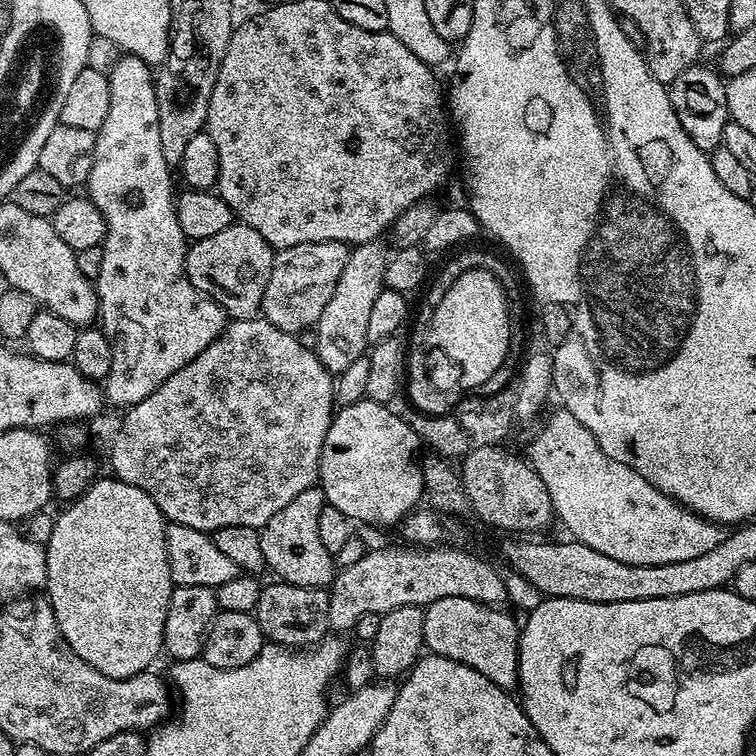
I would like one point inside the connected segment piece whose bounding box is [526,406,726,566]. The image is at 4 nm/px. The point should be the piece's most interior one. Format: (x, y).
(611, 508)

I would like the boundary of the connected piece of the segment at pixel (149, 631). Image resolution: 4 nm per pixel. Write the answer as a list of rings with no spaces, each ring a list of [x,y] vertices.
[[[97,478],[88,485],[88,489],[77,500],[71,501],[54,519],[54,534],[50,534],[50,542],[46,545],[46,570],[48,571],[48,583],[46,585],[46,599],[52,605],[54,618],[64,635],[64,641],[72,649],[78,658],[82,658],[94,670],[106,674],[110,678],[130,678],[139,672],[149,671],[153,667],[156,655],[161,655],[164,646],[164,623],[166,622],[166,610],[170,606],[172,589],[174,587],[170,578],[171,562],[168,561],[166,550],[166,534],[164,533],[166,521],[162,510],[146,494],[146,490],[138,490],[138,486],[130,486],[130,482],[122,482],[115,478],[103,480]]]

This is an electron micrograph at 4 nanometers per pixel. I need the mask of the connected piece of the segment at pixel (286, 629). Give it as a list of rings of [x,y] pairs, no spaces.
[[[265,583],[261,587],[254,613],[265,641],[281,644],[283,648],[303,650],[319,644],[329,635],[331,624],[328,588],[272,583],[276,584]]]

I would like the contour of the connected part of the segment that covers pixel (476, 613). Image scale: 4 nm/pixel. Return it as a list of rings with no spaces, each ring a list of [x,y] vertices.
[[[440,598],[424,608],[424,647],[429,653],[478,670],[499,688],[515,689],[520,679],[521,625],[504,610],[470,598]]]

